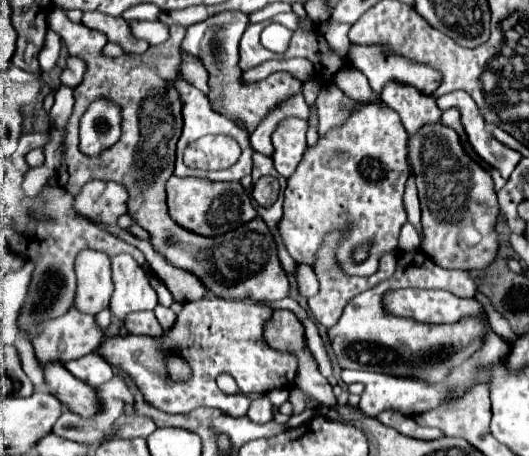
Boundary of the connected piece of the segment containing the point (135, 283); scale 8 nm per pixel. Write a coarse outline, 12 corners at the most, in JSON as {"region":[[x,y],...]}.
{"region":[[130,255],[112,257],[110,313],[158,305],[148,275]]}

